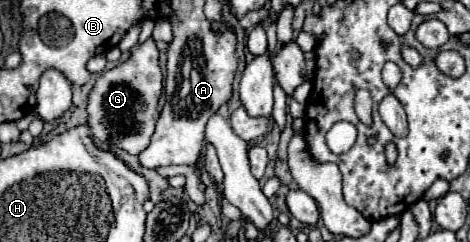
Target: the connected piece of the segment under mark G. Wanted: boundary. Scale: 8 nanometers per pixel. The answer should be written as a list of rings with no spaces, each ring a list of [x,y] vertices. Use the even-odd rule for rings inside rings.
[[[150,37],[132,51],[132,57],[106,71],[88,95],[88,125],[100,149],[124,149],[132,155],[140,155],[150,143],[152,133],[140,133],[140,129],[154,129],[156,107],[162,93],[162,71],[158,67],[158,47]]]

